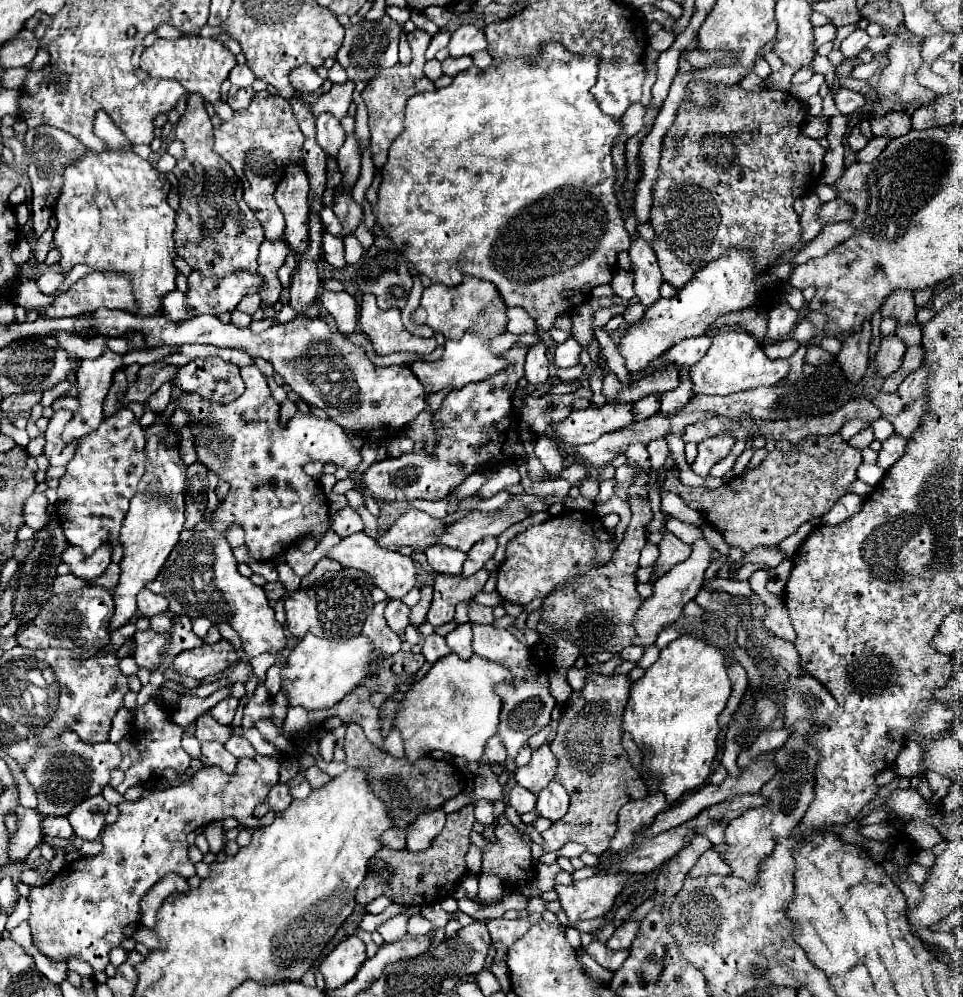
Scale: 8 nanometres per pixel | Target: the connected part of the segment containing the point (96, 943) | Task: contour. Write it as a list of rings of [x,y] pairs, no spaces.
[[[255,754],[255,758],[239,758],[233,774],[227,774],[217,766],[203,766],[187,782],[163,790],[153,790],[135,802],[119,804],[119,812],[121,812],[119,820],[103,830],[101,854],[85,856],[67,864],[47,886],[31,886],[31,894],[29,894],[31,916],[27,918],[27,922],[31,926],[31,936],[35,946],[49,958],[65,960],[67,956],[75,956],[87,960],[95,972],[105,970],[105,966],[109,964],[111,948],[121,946],[123,940],[127,938],[133,938],[143,926],[139,922],[141,920],[139,902],[147,894],[147,890],[151,890],[151,886],[155,886],[155,882],[159,882],[169,872],[183,872],[183,878],[195,876],[195,864],[189,862],[187,856],[189,844],[185,838],[189,832],[207,826],[213,820],[223,820],[229,816],[233,816],[247,830],[255,830],[273,822],[275,812],[269,812],[263,818],[257,818],[253,812],[259,804],[267,800],[271,786],[279,782],[281,762],[283,756]]]

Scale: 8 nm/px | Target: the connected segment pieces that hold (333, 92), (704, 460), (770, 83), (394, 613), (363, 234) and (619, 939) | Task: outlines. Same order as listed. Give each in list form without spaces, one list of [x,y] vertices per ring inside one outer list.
[[[351,80],[345,82],[345,84],[333,86],[333,88],[331,88],[327,94],[323,94],[315,104],[311,104],[313,116],[317,118],[319,114],[329,112],[329,114],[333,114],[337,120],[341,120],[341,118],[347,114],[347,110],[349,110],[353,88],[355,88],[355,84],[353,84]]]
[[[723,430],[723,432],[719,432],[713,438],[701,440],[699,442],[699,456],[691,464],[693,472],[695,474],[701,474],[701,476],[707,476],[709,470],[719,460],[723,460],[729,454],[729,450],[733,448],[733,444],[735,444],[735,438],[733,438],[733,432],[731,430]]]
[[[784,64],[779,71],[773,72],[765,80],[766,87],[775,90],[781,90],[783,92],[789,92],[791,88],[791,79],[795,71],[795,68]]]
[[[395,598],[387,604],[385,618],[393,632],[403,632],[409,626],[409,606],[403,600]]]
[[[362,221],[359,226],[357,226],[357,230],[355,230],[353,234],[357,236],[357,240],[361,242],[361,246],[363,246],[363,248],[369,248],[369,246],[373,244],[371,230],[369,230],[369,226],[367,226],[364,221]]]
[[[627,920],[623,922],[615,934],[607,940],[607,946],[611,950],[629,950],[631,948],[631,942],[635,940],[635,936],[639,934],[639,928],[641,928],[641,922],[637,920]]]

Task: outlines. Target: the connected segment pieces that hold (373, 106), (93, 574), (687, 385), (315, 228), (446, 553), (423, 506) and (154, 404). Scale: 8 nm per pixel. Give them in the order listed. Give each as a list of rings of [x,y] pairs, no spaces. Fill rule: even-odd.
[[[415,30],[411,34],[407,34],[407,42],[413,50],[413,60],[409,66],[401,66],[399,63],[393,68],[388,68],[383,72],[374,76],[367,82],[365,90],[361,92],[361,98],[367,106],[369,112],[369,128],[371,128],[371,154],[373,154],[373,164],[375,170],[379,172],[383,168],[383,164],[387,162],[387,150],[393,142],[393,138],[397,138],[403,132],[403,118],[405,118],[405,104],[411,96],[419,94],[419,92],[435,92],[435,84],[425,76],[423,72],[423,64],[425,64],[425,50],[431,42],[431,36],[423,30]]]
[[[69,546],[69,548],[63,552],[63,562],[69,564],[71,574],[75,574],[77,578],[95,580],[95,578],[99,578],[99,576],[105,572],[105,568],[107,568],[109,562],[111,562],[111,546],[105,546],[103,550],[97,550],[97,552],[91,554],[89,558],[83,556],[79,548]]]
[[[683,372],[681,374],[681,386],[677,390],[673,390],[673,392],[665,392],[665,394],[659,396],[659,402],[661,402],[659,414],[663,414],[663,416],[677,414],[677,410],[687,404],[687,398],[691,394],[691,388],[693,388],[693,384],[691,384],[687,372]]]
[[[309,204],[309,248],[301,254],[299,266],[293,274],[291,300],[289,306],[297,312],[297,318],[305,316],[305,310],[313,304],[315,294],[319,294],[319,272],[317,262],[321,256],[321,218]]]
[[[437,544],[429,546],[425,550],[425,556],[427,556],[427,564],[435,572],[439,572],[439,574],[455,574],[455,576],[461,574],[461,566],[463,566],[463,562],[467,558],[465,552],[449,548],[449,546],[441,546],[441,544],[439,546]]]
[[[449,496],[443,498],[443,500],[433,500],[433,502],[431,500],[429,502],[425,502],[425,500],[415,500],[413,502],[415,508],[435,514],[435,518],[445,518],[447,516],[447,504],[449,504]]]
[[[165,382],[155,394],[151,394],[151,398],[147,400],[147,404],[151,406],[153,412],[163,412],[171,400],[171,390],[173,390],[173,384],[171,382]]]

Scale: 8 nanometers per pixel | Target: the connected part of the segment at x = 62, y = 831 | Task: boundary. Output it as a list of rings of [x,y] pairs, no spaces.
[[[47,816],[43,820],[43,834],[55,836],[55,838],[71,838],[73,830],[67,822],[67,816]]]

